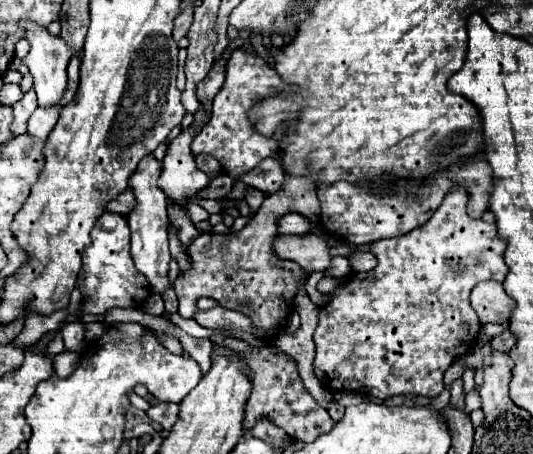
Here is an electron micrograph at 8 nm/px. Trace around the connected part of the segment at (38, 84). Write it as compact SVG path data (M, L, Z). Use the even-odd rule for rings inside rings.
M32 22L22 24L26 28L26 40L30 42L30 52L21 61L28 67L34 78L34 90L38 94L38 106L40 108L62 108L58 102L64 98L66 90L66 66L72 58L74 50L66 46L66 42L60 36L52 36L46 28L40 28Z

